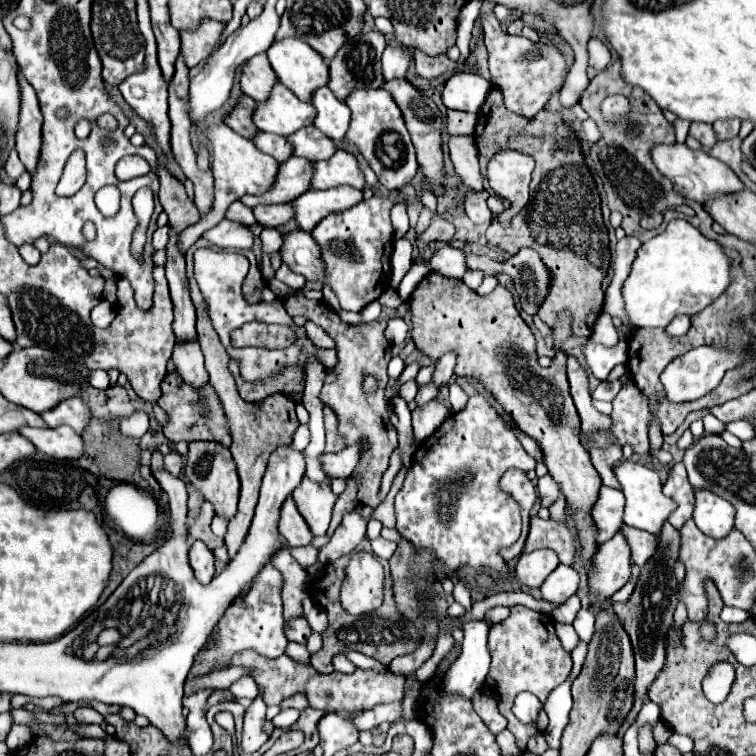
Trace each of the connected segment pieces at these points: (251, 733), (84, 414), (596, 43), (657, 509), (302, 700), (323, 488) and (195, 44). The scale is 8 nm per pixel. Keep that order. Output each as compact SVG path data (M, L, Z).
M258 686L258 696L254 698L244 716L244 734L242 734L244 752L256 752L268 740L268 734L264 732L264 720L266 720L266 704L262 700L262 690Z
M76 396L76 398L60 402L54 410L44 412L42 418L50 428L58 428L58 426L66 424L66 426L74 428L78 434L82 434L82 430L88 426L88 422L92 418L92 412L90 412L88 404L80 396Z
M590 38L588 54L590 54L590 66L596 70L604 70L610 64L610 50L600 38Z
M630 460L620 462L614 472L616 472L616 478L620 480L622 492L626 496L624 524L634 526L634 528L640 528L640 530L646 530L646 532L658 536L660 530L662 530L662 526L664 526L664 522L668 520L668 516L676 508L676 502L672 502L668 496L664 496L660 476L652 468L646 468L644 464L630 462Z
M298 692L298 694L282 700L282 702L280 702L280 708L282 708L282 710L286 710L286 708L296 708L296 710L302 712L302 710L308 708L308 698L306 698L304 692Z
M304 476L302 484L294 490L294 502L298 506L298 512L308 522L314 536L324 536L330 518L332 518L332 506L336 502L336 494L332 492L330 484L324 482L312 482L308 476Z
M204 20L200 24L198 30L194 32L180 32L182 38L182 56L186 60L186 64L192 68L198 62L206 60L212 50L216 48L220 34L224 30L224 22L216 22L216 20Z

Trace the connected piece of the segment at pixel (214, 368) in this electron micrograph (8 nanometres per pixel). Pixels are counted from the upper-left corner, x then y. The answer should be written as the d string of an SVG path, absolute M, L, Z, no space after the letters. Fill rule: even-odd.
M200 238L188 252L186 252L186 268L188 268L188 280L190 280L190 296L192 296L192 302L196 306L196 314L198 314L198 342L202 346L202 352L204 352L204 358L206 358L206 370L210 374L210 384L212 388L216 388L216 394L224 406L224 414L228 414L228 428L232 430L232 446L230 446L230 452L238 464L238 474L240 474L240 482L242 482L242 490L240 490L240 502L238 502L238 512L236 516L230 520L228 524L228 532L224 536L226 540L226 548L228 548L228 554L234 556L238 552L238 548L242 546L246 534L248 534L248 528L250 528L250 522L254 518L254 508L256 508L256 502L258 502L258 492L260 492L260 486L262 486L262 478L264 478L264 472L266 472L266 464L268 464L268 458L272 454L272 450L276 450L276 446L288 446L292 442L292 434L296 432L296 428L300 426L298 418L296 418L296 412L294 412L294 406L296 402L288 400L284 394L272 394L268 396L260 406L258 404L250 404L250 402L244 402L236 390L236 384L234 384L234 378L228 370L228 362L230 360L228 354L224 352L222 348L222 342L212 326L212 320L208 318L208 306L204 302L204 296L200 294L200 288L194 280L194 272L192 272L192 266L194 266L194 260L192 260L192 254L198 246L210 246L208 240Z

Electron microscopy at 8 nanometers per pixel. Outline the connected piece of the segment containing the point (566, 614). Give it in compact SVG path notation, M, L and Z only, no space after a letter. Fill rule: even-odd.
M568 598L564 604L560 604L560 606L552 612L552 618L554 618L556 622L562 622L562 624L572 624L572 620L576 618L576 612L580 609L580 598Z

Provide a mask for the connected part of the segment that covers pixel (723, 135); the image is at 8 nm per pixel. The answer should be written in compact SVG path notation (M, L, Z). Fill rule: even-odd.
M718 120L712 126L714 126L714 132L716 132L718 140L728 140L728 138L738 136L740 120Z

